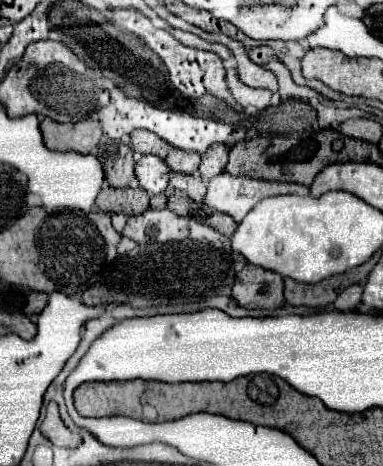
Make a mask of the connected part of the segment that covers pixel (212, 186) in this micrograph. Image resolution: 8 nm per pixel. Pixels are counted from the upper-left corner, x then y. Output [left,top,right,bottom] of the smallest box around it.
[204,172,308,222]

